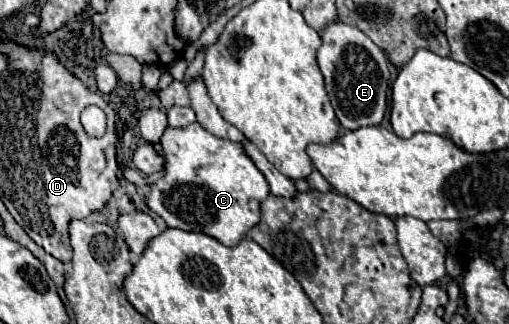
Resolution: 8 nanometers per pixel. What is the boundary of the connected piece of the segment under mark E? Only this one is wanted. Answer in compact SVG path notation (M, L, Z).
M333 22L321 32L321 48L317 52L317 62L321 74L325 76L325 88L331 98L333 110L347 130L357 130L361 126L375 126L383 120L387 110L387 88L389 88L389 68L385 52L359 28Z

